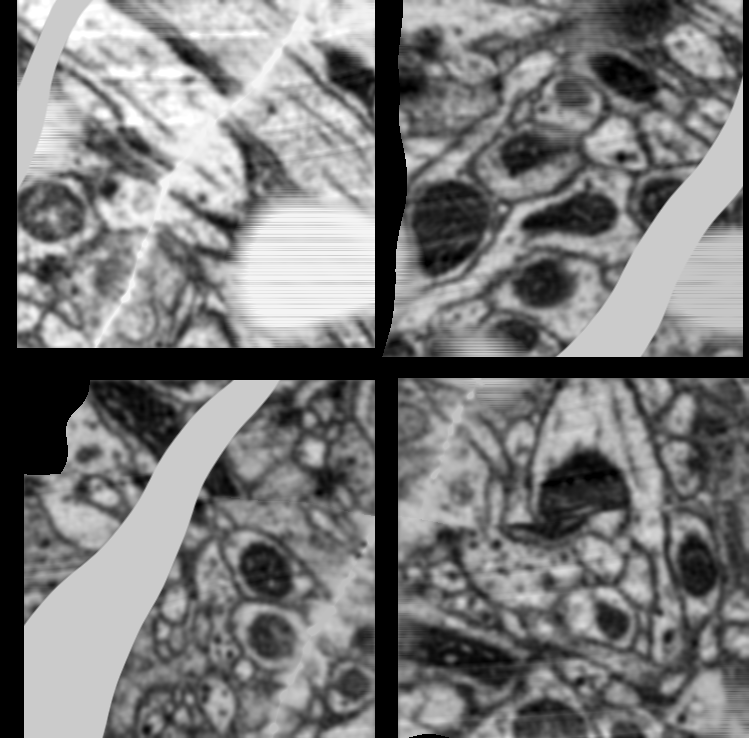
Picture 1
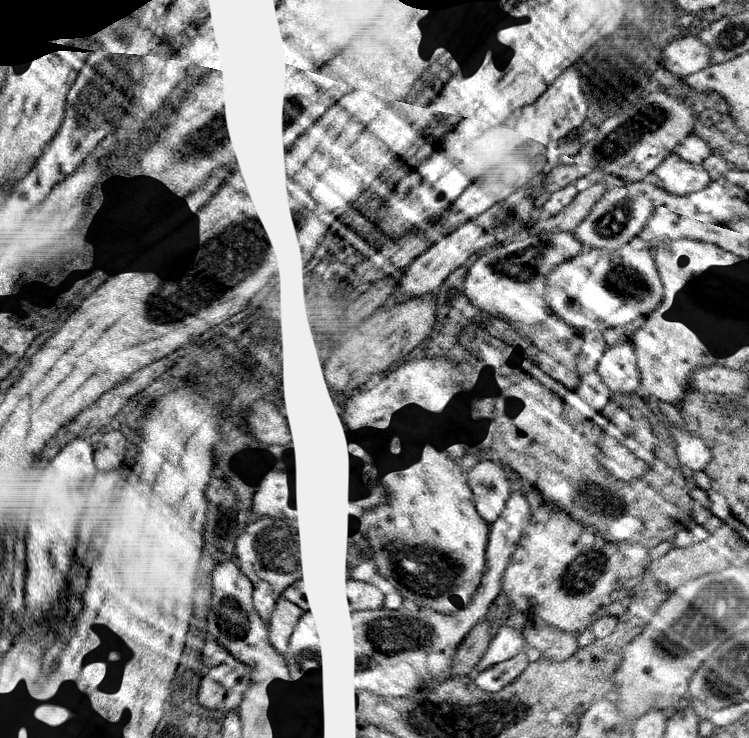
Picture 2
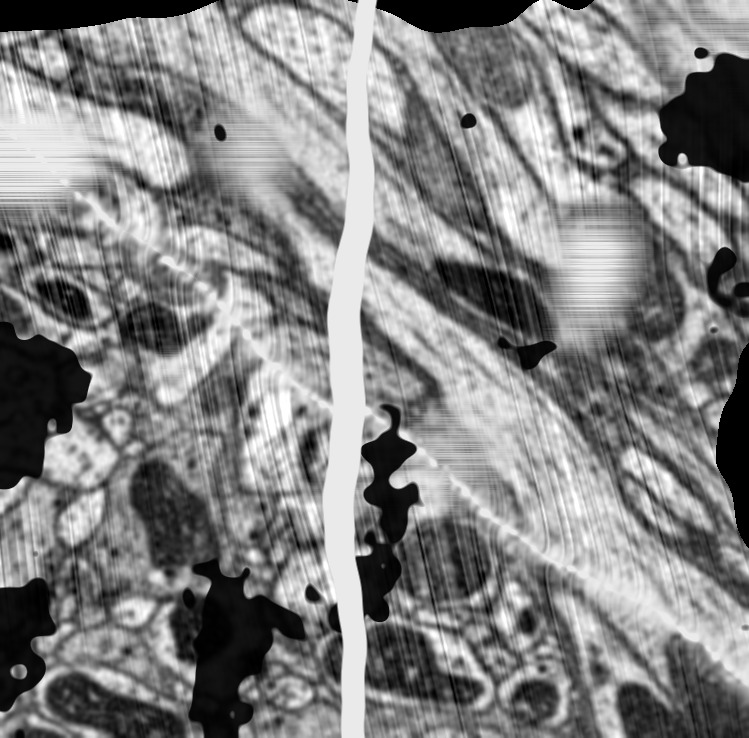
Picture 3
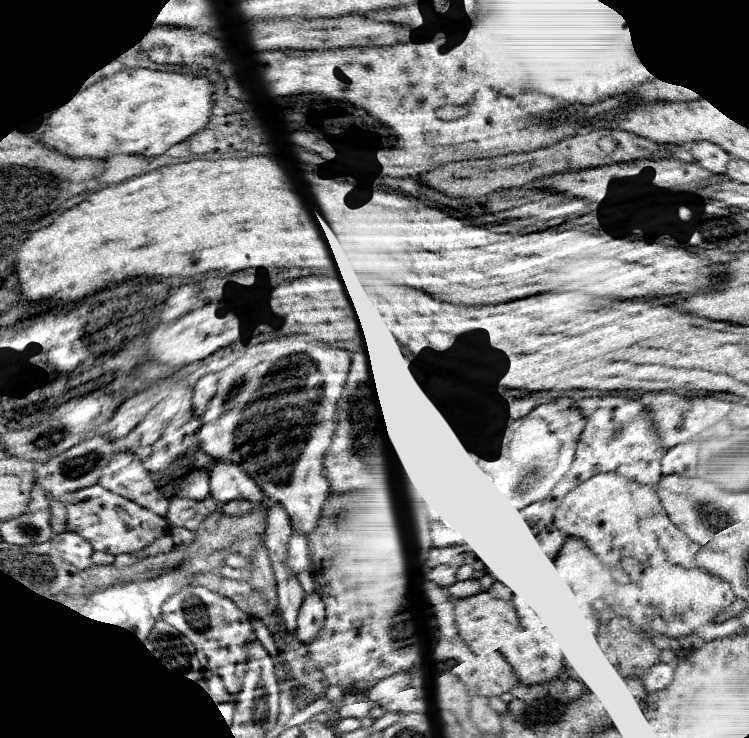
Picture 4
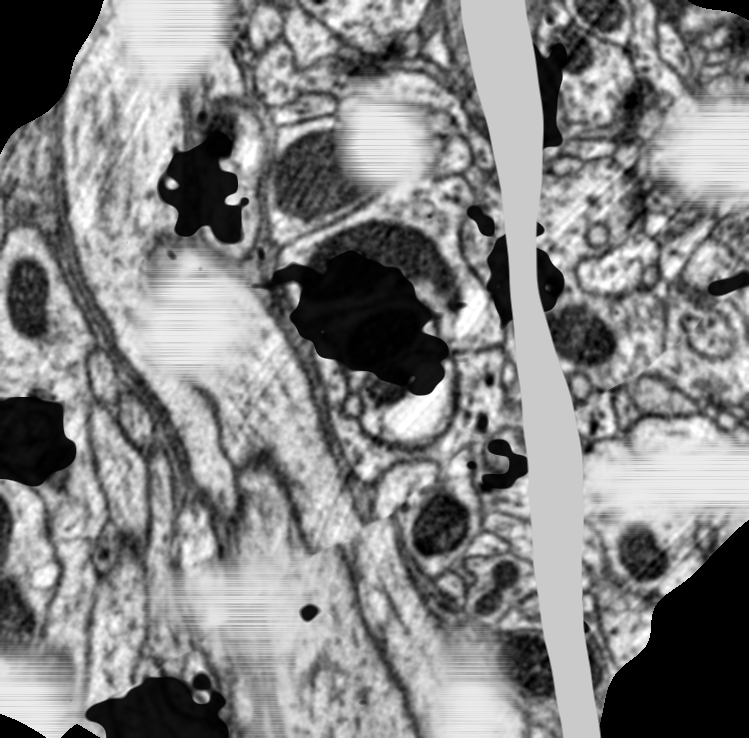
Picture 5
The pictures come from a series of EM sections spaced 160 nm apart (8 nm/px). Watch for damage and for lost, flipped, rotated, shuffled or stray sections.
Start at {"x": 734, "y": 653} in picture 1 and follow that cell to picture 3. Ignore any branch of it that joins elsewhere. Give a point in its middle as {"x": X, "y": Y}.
{"x": 538, "y": 694}

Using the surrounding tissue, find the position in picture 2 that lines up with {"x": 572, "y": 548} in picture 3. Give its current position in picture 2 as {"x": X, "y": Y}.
{"x": 178, "y": 529}

